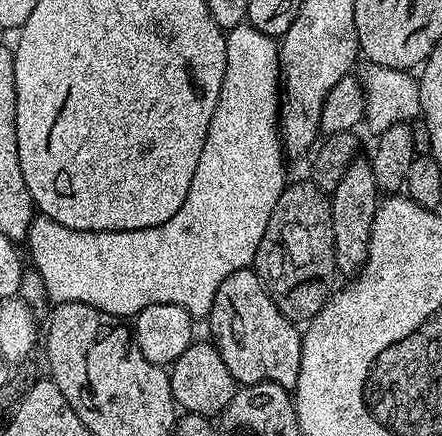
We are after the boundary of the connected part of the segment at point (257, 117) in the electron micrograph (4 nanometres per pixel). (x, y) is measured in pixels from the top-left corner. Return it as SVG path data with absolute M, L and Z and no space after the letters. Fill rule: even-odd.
M249 21L229 28L226 31L226 68L224 69L224 85L220 89L220 101L216 101L216 113L212 113L212 125L208 125L208 137L204 137L204 149L200 149L200 162L196 165L196 173L192 177L192 185L188 185L188 197L184 197L184 205L176 209L168 221L159 227L136 229L135 231L77 231L68 229L56 221L45 217L35 217L24 240L24 246L30 250L33 270L38 271L44 281L44 289L51 304L83 303L92 305L109 315L137 317L148 305L167 303L180 305L195 321L205 320L212 309L212 301L216 301L216 289L220 289L220 281L240 269L250 267L256 257L256 249L260 245L260 237L264 237L264 229L268 229L268 217L272 217L272 209L276 209L276 201L280 201L280 193L288 185L286 179L286 163L282 160L284 148L280 134L280 64L278 53L280 47L275 36L260 33Z

